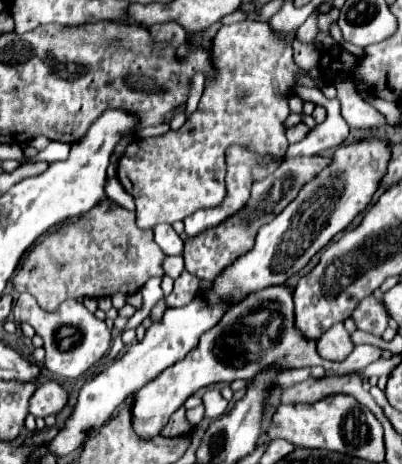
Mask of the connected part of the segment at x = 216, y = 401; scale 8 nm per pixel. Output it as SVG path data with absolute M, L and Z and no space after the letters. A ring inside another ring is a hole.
M207 389L203 395L203 405L205 405L205 419L209 421L221 417L227 409L227 401L221 397L219 389Z

